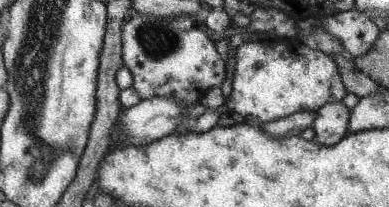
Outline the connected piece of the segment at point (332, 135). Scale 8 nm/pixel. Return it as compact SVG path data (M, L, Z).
M342 102L327 104L321 107L313 119L315 139L323 145L339 143L345 133L349 133L350 109Z

